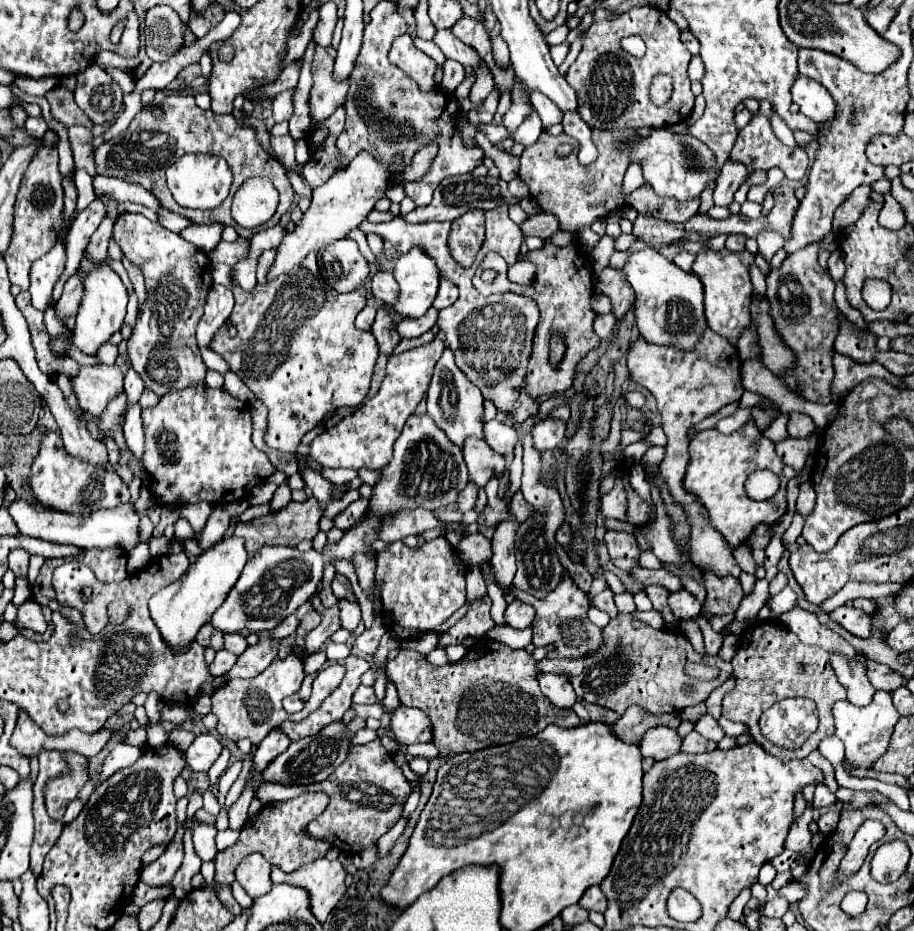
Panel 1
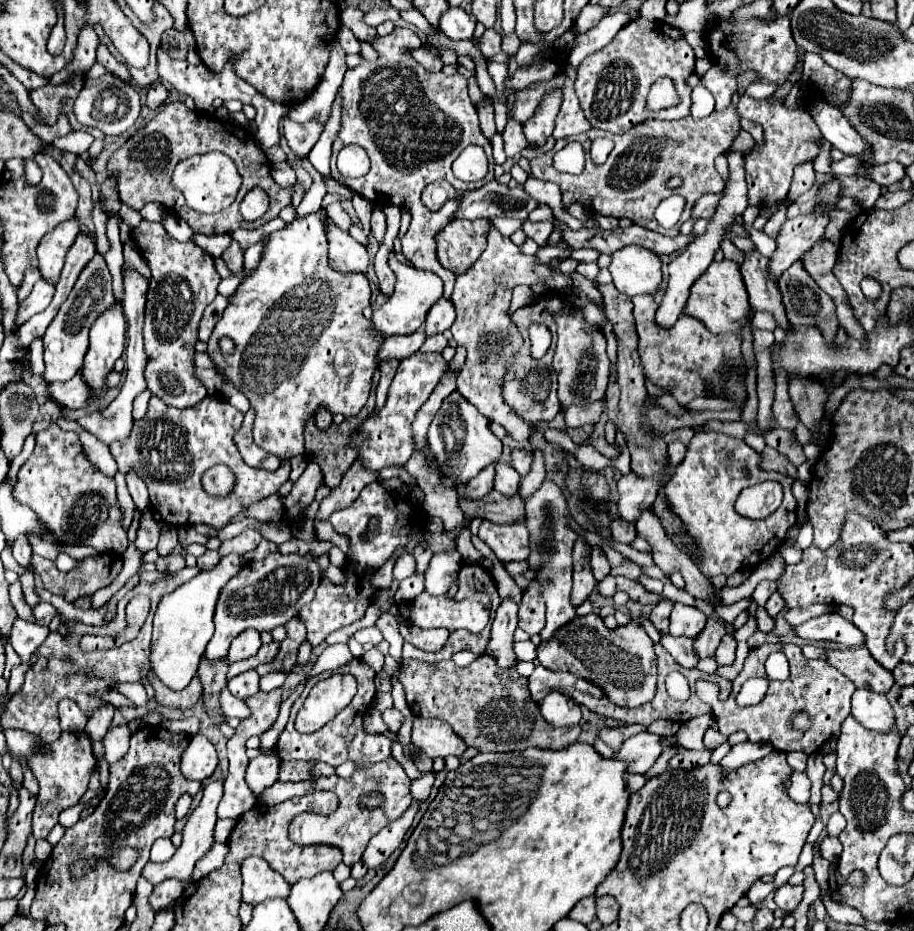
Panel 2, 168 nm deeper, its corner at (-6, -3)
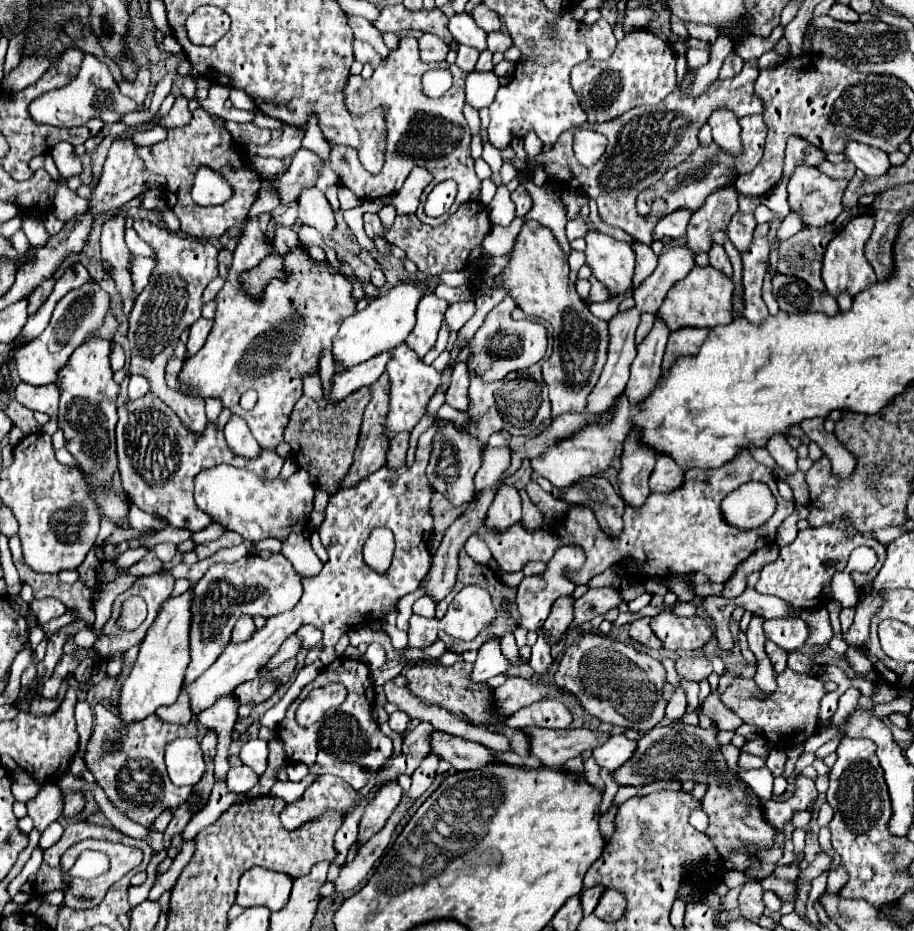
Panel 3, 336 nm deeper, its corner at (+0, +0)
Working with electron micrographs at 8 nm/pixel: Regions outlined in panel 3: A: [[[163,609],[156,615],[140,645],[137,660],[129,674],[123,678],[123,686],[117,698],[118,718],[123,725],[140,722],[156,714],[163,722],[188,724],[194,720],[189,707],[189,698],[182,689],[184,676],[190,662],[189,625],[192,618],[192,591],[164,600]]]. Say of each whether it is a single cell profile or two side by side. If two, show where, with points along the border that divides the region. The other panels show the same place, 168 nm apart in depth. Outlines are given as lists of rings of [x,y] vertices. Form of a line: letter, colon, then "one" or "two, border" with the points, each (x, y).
A: two, border (182, 689), (172, 703), (160, 706), (155, 711), (156, 713)

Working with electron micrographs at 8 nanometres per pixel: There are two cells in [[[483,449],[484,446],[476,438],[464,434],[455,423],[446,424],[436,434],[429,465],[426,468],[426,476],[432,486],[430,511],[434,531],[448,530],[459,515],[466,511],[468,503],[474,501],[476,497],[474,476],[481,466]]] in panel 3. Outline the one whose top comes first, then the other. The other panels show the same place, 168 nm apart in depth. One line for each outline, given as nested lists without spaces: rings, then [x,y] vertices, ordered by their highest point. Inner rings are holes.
[[[455,423],[446,424],[436,434],[426,476],[432,489],[443,494],[452,506],[458,507],[474,501],[474,476],[481,466],[483,449],[484,446],[476,438],[464,434]]]
[[[432,489],[430,511],[434,522],[434,531],[445,532],[445,530],[448,530],[449,526],[453,525],[453,522],[467,508],[468,504],[458,507],[452,506],[451,502],[443,497],[443,494]]]

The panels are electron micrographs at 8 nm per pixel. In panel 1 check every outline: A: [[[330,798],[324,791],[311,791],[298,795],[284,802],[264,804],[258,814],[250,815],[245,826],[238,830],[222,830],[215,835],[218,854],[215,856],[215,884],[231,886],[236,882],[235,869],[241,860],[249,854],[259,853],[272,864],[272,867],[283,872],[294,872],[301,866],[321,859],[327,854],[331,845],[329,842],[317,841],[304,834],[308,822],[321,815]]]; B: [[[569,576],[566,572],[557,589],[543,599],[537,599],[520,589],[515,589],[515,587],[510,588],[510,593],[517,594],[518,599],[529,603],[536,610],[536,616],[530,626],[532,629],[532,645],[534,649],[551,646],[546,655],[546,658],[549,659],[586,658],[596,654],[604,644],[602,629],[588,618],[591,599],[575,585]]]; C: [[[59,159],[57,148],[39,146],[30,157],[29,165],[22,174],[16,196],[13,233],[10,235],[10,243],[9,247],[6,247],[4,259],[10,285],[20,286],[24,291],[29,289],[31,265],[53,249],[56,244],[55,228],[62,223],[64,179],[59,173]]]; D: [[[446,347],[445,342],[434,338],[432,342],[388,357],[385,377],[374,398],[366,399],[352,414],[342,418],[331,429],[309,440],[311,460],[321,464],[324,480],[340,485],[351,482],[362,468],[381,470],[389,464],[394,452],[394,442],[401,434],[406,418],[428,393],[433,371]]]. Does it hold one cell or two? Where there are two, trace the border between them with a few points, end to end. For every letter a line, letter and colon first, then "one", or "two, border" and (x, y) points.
A: two, border (240, 831), (237, 834), (236, 841), (218, 853)
B: one
C: one
D: two, border (323, 467), (344, 467), (357, 470)

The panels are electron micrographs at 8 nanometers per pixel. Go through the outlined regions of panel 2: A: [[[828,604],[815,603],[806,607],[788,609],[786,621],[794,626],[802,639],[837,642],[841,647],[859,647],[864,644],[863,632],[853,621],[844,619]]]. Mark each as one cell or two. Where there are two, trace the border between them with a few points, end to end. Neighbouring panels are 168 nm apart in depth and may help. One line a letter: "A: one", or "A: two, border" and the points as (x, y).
A: two, border (835, 610), (815, 616), (794, 626)

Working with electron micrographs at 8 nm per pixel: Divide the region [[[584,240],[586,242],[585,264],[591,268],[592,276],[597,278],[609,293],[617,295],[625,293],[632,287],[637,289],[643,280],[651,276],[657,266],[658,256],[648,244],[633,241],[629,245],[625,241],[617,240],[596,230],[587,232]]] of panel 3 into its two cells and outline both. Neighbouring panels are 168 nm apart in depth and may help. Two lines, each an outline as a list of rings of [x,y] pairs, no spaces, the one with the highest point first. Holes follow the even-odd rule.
[[[596,230],[587,232],[584,240],[585,264],[609,293],[623,294],[634,287],[635,253],[631,245]]]
[[[633,241],[631,248],[635,253],[635,268],[632,281],[634,289],[637,289],[641,282],[654,272],[658,263],[658,256],[654,254],[648,244],[639,241]]]

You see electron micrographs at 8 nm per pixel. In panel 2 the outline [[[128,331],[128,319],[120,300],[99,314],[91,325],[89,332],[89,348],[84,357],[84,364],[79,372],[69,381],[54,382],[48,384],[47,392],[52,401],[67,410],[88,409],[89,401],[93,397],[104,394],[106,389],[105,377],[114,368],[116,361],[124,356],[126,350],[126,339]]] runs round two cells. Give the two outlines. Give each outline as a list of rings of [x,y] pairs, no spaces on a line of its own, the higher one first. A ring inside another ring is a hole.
[[[115,300],[114,303],[99,314],[95,319],[94,325],[91,325],[89,332],[89,348],[84,357],[81,374],[88,388],[92,389],[92,396],[99,397],[104,394],[106,389],[105,377],[114,368],[116,361],[124,356],[126,350],[126,339],[128,331],[128,319],[124,312],[123,304],[120,300]]]
[[[81,370],[69,381],[48,384],[46,390],[54,403],[67,410],[88,409],[93,398],[92,389],[83,380]]]

